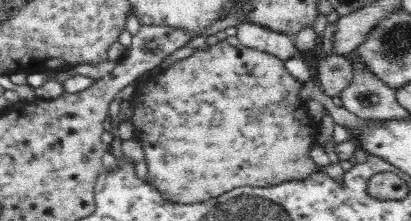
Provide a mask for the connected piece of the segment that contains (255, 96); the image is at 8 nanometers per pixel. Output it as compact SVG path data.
M226 40L209 47L206 51L195 50L195 53L187 59L181 59L164 71L149 80L149 83L133 97L134 115L130 119L134 129L134 139L138 141L144 150L145 161L148 167L146 181L155 186L165 200L180 204L203 203L213 197L219 197L235 187L271 187L291 180L307 179L312 173L319 171L309 156L309 150L314 147L320 125L308 113L305 103L299 97L301 85L291 75L282 60L274 56L247 48L242 44L232 47Z

